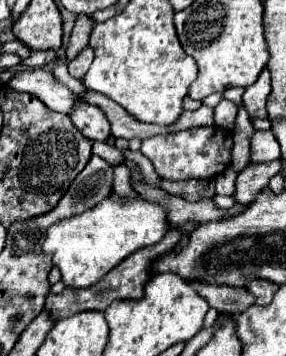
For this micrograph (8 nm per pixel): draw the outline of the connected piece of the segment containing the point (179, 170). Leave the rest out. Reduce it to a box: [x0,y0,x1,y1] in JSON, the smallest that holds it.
[140,126,232,180]

